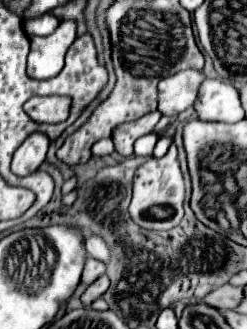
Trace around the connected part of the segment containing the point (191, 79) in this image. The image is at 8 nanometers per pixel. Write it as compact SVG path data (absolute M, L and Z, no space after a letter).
M184 70L162 78L158 84L158 112L162 116L178 116L190 108L198 96L202 80L204 74L200 70Z

